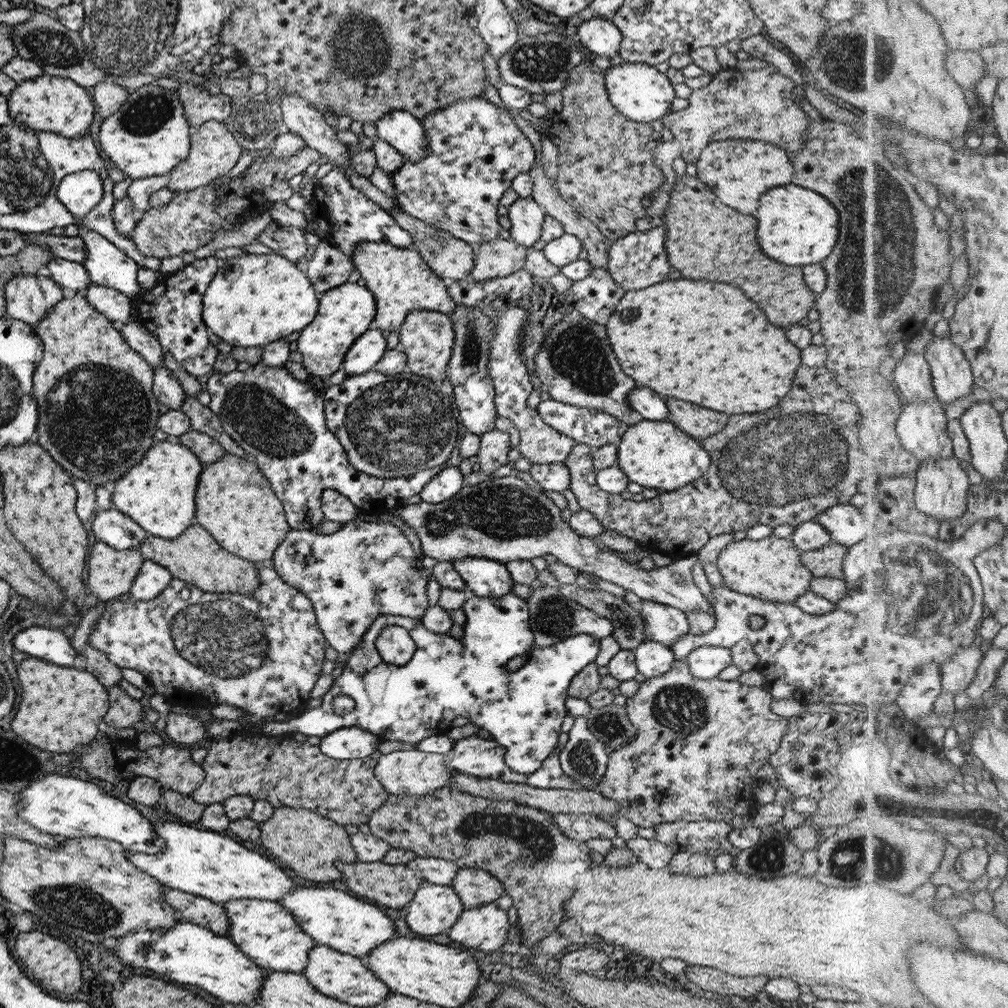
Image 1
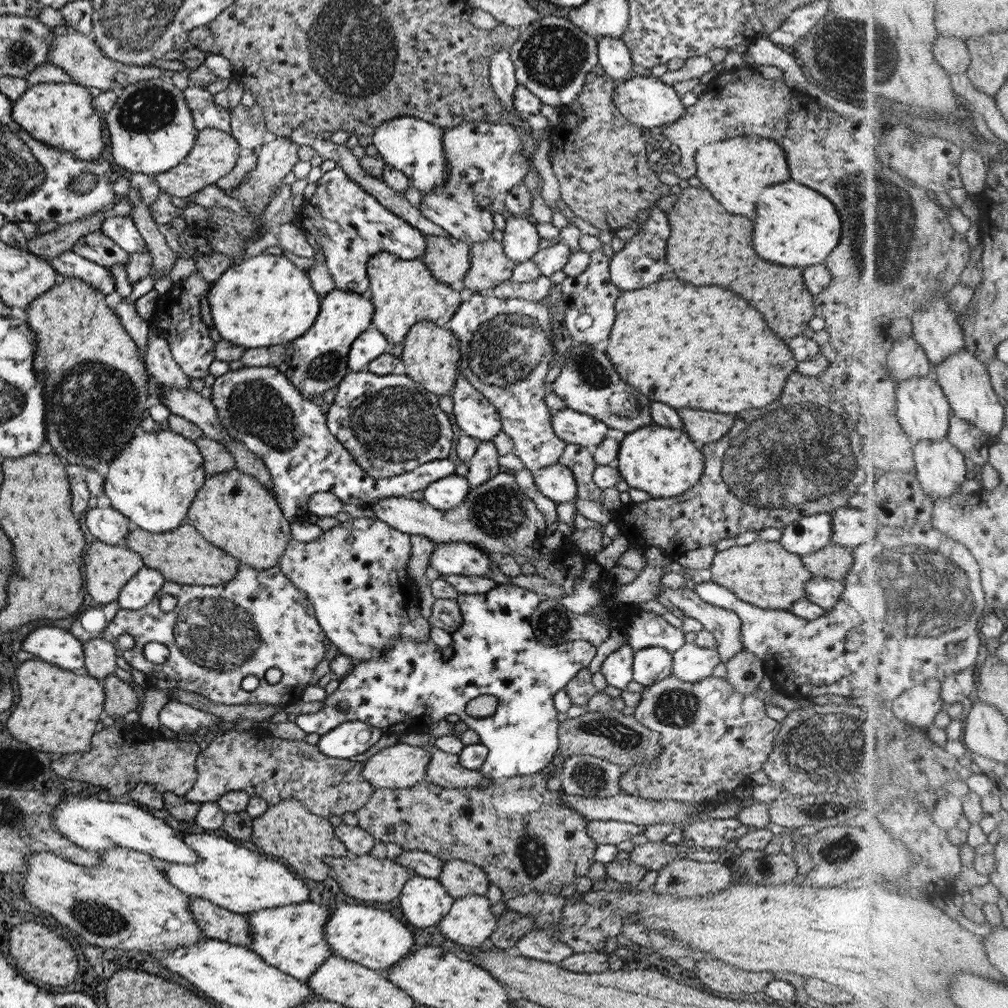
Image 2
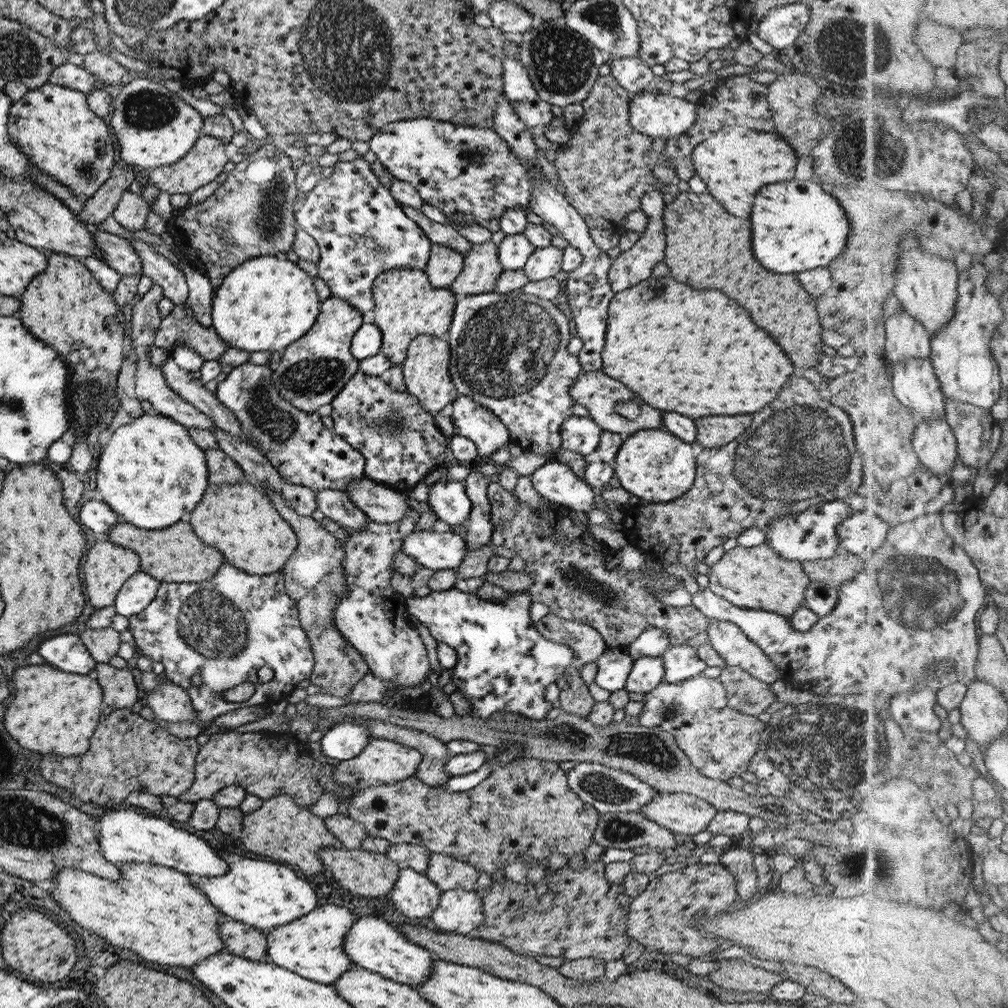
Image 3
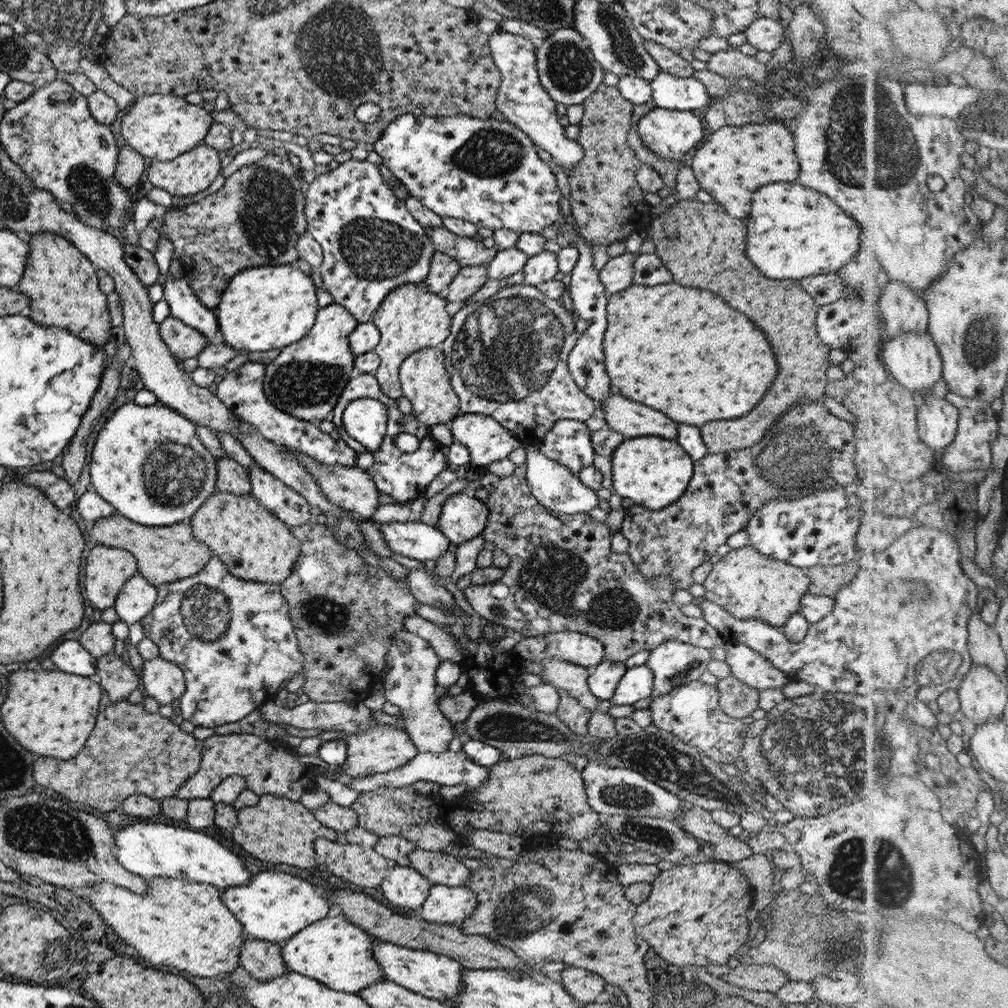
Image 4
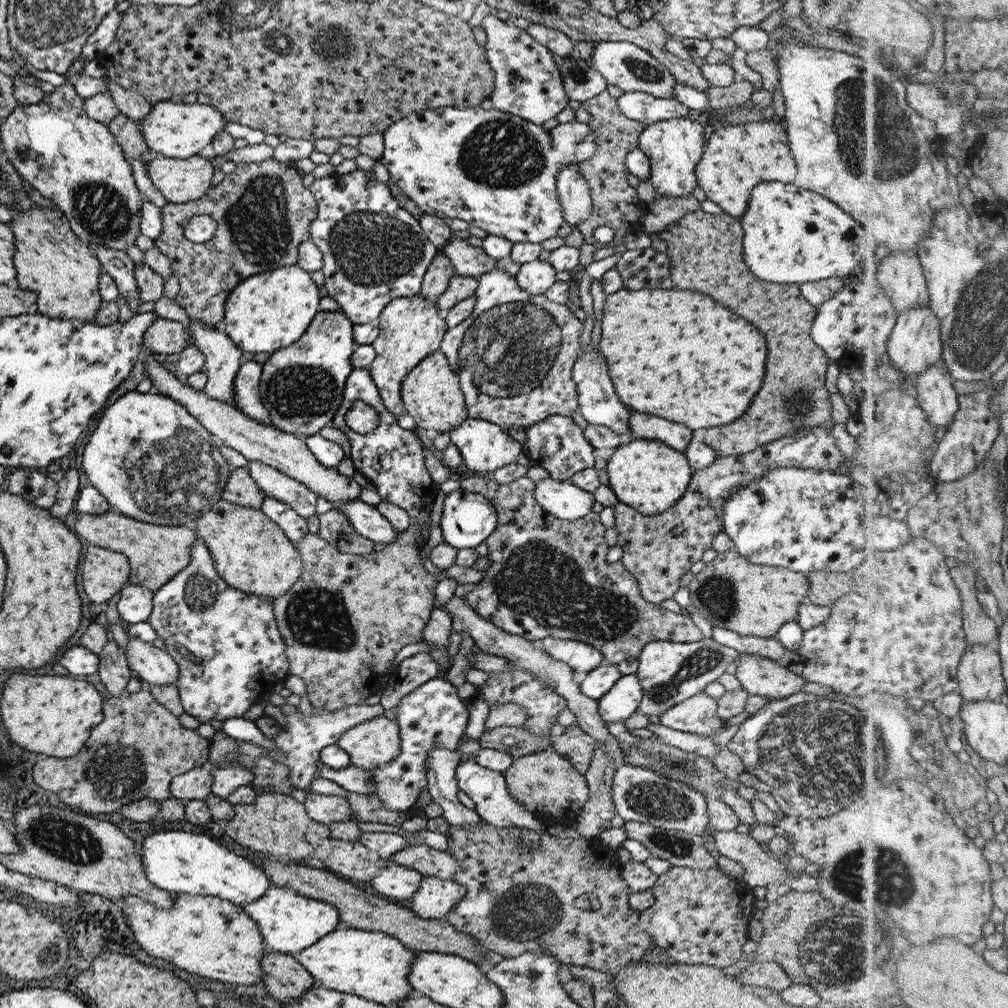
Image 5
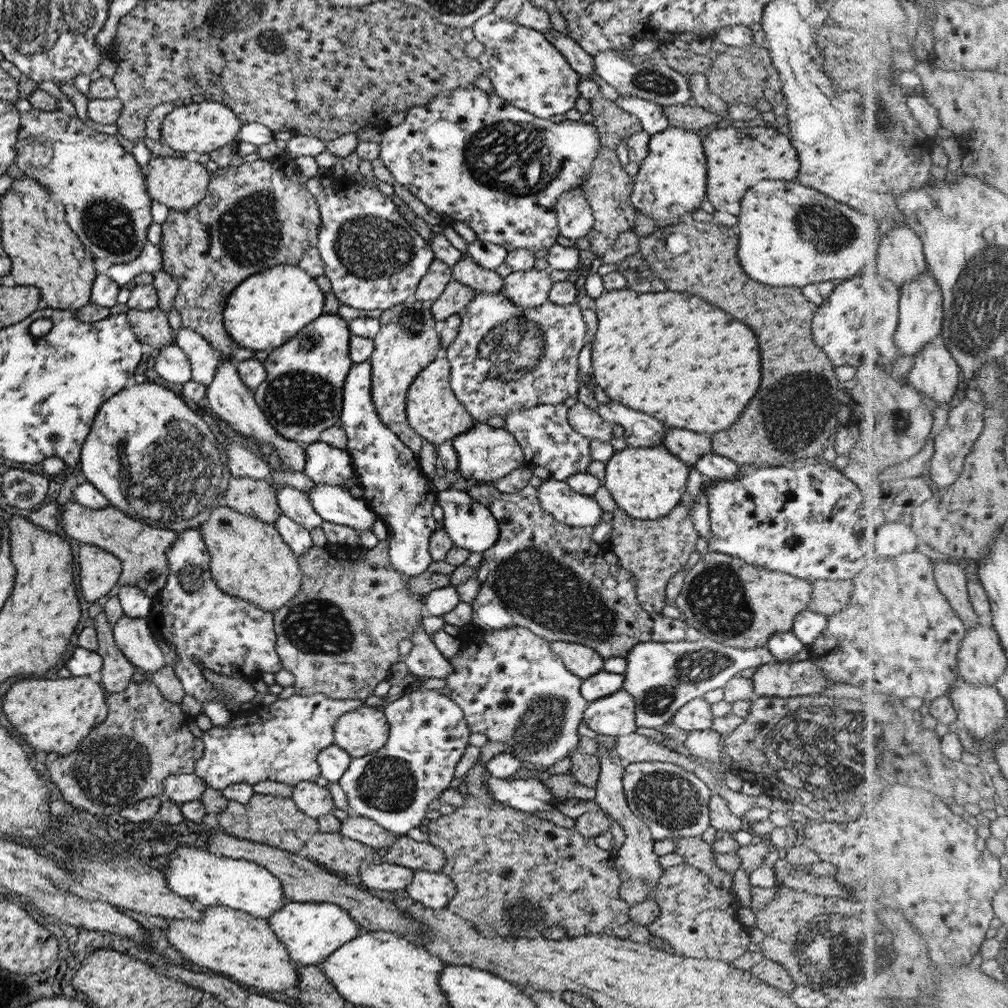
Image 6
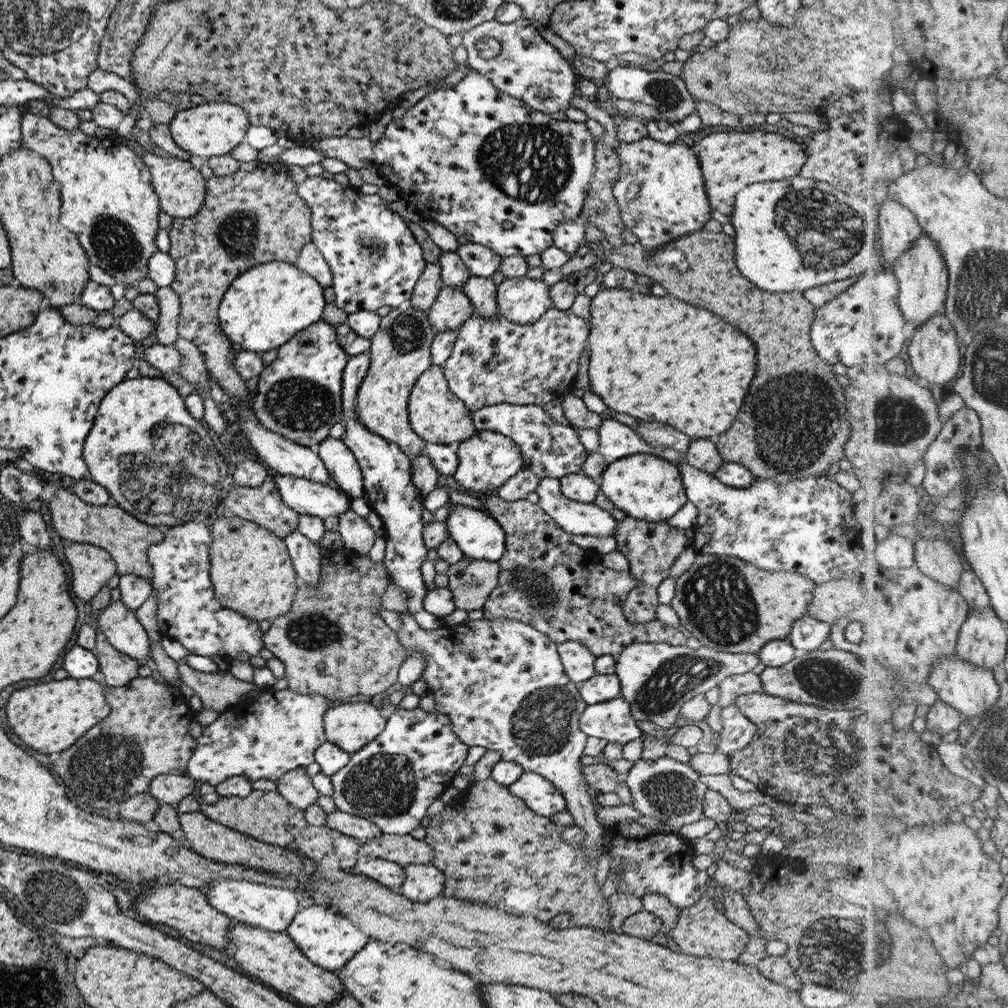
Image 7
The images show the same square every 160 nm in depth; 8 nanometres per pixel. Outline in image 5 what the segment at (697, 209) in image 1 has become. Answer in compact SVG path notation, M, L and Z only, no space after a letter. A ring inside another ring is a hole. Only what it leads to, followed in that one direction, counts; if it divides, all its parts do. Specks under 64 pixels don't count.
M701 209L681 216L679 220L665 226L663 230L655 233L650 241L650 248L663 254L669 261L671 280L681 290L697 290L731 312L743 316L753 324L767 340L767 364L765 364L765 378L755 394L747 412L735 420L721 425L719 428L706 428L703 442L712 448L718 456L742 455L763 446L772 440L794 435L799 429L805 430L814 426L821 426L830 418L829 392L832 388L831 378L833 370L825 354L811 340L810 326L816 313L816 307L800 296L796 284L767 284L755 280L753 274L743 264L741 254L741 228L739 224L729 218L727 214L705 214Z

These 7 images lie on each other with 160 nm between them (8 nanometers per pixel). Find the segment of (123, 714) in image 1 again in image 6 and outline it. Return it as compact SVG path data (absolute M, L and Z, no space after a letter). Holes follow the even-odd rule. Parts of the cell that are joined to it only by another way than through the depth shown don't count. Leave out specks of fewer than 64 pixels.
M103 609L95 615L89 624L93 626L97 637L95 652L102 658L100 684L106 694L119 693L130 683L133 672L137 670L114 643L111 626L107 623Z

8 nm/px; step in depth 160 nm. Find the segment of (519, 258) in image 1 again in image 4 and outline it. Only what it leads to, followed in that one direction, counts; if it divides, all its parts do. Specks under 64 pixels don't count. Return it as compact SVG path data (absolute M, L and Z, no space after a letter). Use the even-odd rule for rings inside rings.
M484 264L460 267L457 275L446 287L443 297L447 302L464 302L473 296L481 286L485 285L488 280L485 273L486 265Z

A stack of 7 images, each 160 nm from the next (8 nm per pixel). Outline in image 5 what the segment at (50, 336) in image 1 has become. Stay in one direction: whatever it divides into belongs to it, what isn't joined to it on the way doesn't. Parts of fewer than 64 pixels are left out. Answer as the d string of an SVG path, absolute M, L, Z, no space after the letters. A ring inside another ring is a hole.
M36 205L12 216L8 226L13 235L13 246L15 246L13 251L15 282L13 284L20 290L35 293L36 301L33 306L37 307L37 314L43 314L49 318L91 323L102 301L97 292L101 274L100 262L88 250L85 242L79 240L69 229L69 224L63 218L61 214L51 209Z

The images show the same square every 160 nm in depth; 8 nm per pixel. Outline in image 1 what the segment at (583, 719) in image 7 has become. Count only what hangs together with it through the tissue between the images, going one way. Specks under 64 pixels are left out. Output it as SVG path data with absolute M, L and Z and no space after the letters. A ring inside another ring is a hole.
M643 641L634 649L634 661L639 674L645 678L661 676L676 660L669 647L655 641Z

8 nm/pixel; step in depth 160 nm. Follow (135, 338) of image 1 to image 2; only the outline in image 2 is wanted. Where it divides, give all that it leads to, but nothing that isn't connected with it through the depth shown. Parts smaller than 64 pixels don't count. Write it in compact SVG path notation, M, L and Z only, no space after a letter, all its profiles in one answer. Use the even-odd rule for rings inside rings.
M155 330L148 331L146 338L144 367L148 374L165 387L172 389L191 389L189 377L185 376L171 357L168 344Z

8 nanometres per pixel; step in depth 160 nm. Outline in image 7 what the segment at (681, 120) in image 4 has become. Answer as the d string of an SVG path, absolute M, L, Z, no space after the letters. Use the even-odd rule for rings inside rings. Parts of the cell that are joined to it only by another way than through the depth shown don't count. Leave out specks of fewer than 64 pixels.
M647 137L637 142L620 142L613 150L620 162L618 178L612 186L619 216L624 229L635 235L645 255L665 248L671 240L703 230L709 218L704 178L697 155L683 139L667 144Z

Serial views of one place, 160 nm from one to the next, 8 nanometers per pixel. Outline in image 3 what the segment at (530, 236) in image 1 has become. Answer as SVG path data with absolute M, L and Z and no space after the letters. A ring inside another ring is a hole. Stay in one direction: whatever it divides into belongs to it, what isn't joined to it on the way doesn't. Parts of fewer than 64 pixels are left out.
M513 234L505 235L499 242L497 248L497 261L505 269L521 269L528 260L528 257L534 252L531 242L527 241L525 235Z

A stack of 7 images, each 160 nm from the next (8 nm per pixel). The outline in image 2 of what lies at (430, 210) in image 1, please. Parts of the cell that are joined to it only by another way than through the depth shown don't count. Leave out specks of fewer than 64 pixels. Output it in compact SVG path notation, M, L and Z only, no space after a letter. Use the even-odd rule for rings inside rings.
M465 121L454 127L443 129L441 135L442 158L448 177L442 185L435 187L426 195L421 194L418 212L441 228L441 231L469 246L484 242L491 238L494 230L489 205L499 192L507 192L517 184L530 170L521 154L522 142L518 132L509 124L489 124L485 121Z

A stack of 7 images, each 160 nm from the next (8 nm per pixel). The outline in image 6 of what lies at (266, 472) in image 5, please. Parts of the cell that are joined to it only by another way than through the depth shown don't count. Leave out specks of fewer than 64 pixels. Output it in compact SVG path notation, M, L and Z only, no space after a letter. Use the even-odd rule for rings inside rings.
M267 476L265 480L277 493L276 501L281 513L297 524L303 525L308 531L320 526L322 518L312 509L309 499L302 491L294 490L286 485L281 486L270 476Z

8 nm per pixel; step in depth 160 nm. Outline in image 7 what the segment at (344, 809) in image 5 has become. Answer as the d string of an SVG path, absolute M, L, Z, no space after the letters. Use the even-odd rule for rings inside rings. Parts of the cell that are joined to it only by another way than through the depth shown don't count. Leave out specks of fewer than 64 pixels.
M293 769L284 772L276 781L276 791L292 806L304 810L316 804L317 791L311 785L310 777L303 769Z

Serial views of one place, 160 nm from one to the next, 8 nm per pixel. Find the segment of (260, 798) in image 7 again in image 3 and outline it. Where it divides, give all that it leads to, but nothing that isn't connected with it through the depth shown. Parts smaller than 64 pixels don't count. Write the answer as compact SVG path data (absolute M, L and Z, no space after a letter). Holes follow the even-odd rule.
M277 795L262 801L262 805L253 812L244 813L242 829L236 834L237 841L251 852L268 856L305 875L319 874L325 866L318 859L322 848L342 848L339 840L323 826L321 817L313 815L305 807L297 806L290 796Z

